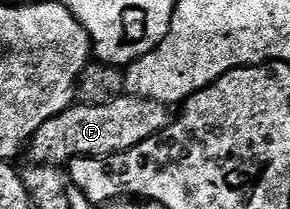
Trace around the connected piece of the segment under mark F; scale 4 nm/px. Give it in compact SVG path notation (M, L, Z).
M130 95L121 96L100 105L72 104L71 108L61 111L61 115L41 123L41 127L33 134L29 142L30 160L37 165L63 167L75 157L110 157L113 153L123 153L127 149L137 147L137 143L145 143L145 139L159 133L169 123L167 113L169 113L168 106L162 105L159 101Z

